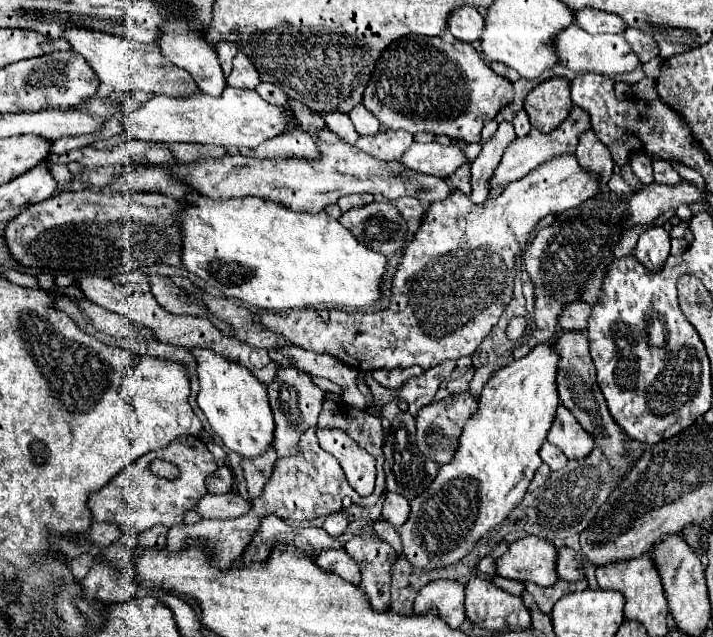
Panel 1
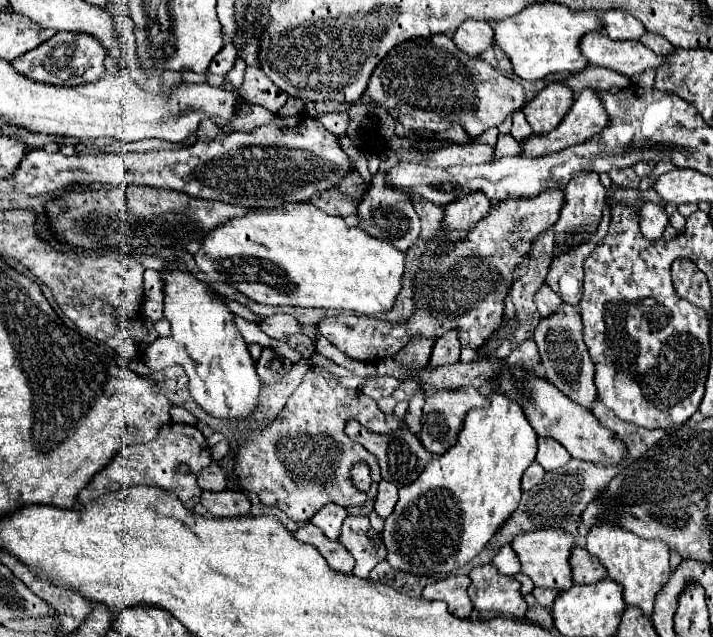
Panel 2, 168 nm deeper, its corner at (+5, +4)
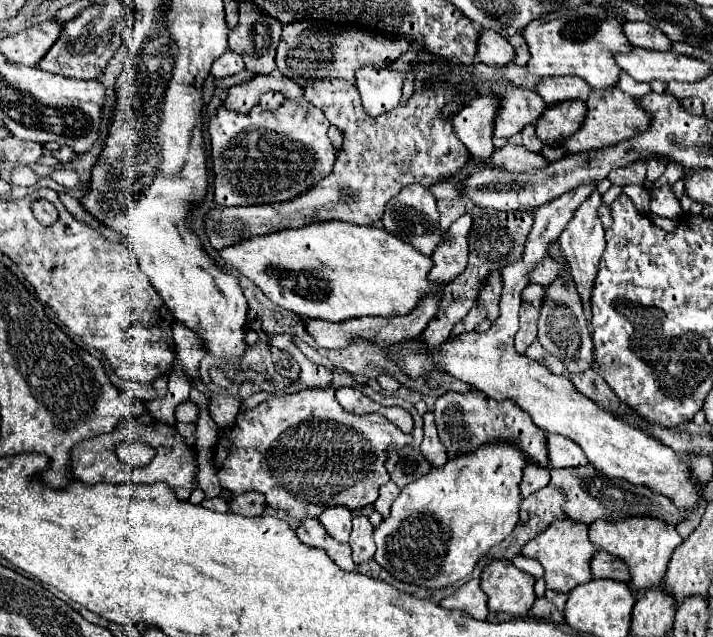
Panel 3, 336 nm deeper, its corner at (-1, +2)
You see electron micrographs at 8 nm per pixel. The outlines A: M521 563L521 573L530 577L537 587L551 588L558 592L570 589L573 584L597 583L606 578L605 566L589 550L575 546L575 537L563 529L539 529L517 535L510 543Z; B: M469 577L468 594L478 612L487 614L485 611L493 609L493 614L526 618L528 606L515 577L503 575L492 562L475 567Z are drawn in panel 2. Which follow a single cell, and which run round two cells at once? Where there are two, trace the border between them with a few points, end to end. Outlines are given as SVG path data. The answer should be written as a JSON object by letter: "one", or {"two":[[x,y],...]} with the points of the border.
{"A":{"two":[[575,547],[570,552],[569,558],[571,578],[574,583]]},"B":"one"}

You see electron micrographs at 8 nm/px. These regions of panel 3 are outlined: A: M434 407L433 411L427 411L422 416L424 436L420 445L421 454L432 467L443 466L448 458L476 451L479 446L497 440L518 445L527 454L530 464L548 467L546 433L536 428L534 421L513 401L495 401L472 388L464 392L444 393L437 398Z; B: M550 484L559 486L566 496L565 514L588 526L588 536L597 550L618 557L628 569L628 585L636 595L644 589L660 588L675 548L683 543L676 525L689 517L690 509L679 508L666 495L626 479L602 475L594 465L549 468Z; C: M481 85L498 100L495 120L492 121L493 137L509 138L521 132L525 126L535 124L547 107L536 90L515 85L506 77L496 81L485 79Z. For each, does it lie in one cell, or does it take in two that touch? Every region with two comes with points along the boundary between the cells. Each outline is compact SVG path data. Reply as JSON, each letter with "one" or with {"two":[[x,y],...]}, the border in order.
{"A":{"two":[[432,411],[435,432],[448,457]]},"B":{"two":[[588,526],[597,519],[616,520],[628,516],[656,517],[674,526]]},"C":"one"}

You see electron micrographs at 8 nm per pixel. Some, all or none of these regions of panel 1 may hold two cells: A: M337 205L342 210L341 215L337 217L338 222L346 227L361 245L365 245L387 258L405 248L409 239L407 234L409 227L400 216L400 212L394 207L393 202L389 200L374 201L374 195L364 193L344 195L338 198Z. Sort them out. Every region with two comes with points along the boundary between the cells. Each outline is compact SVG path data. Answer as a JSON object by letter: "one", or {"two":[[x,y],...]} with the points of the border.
{"A":{"two":[[374,201],[362,206],[349,208],[342,212]]}}

